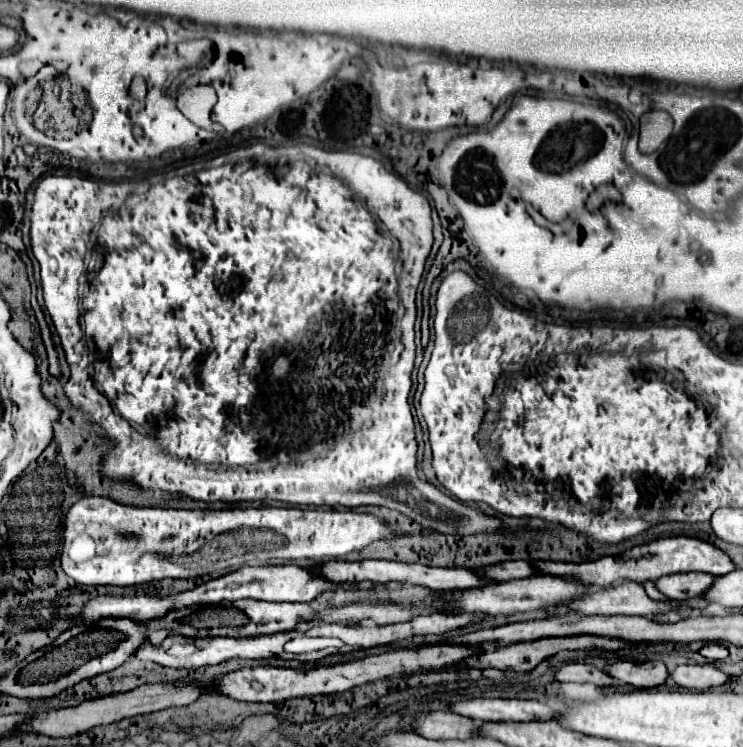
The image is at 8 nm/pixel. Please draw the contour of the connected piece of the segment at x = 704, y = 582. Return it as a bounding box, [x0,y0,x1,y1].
[655,572,713,600]

